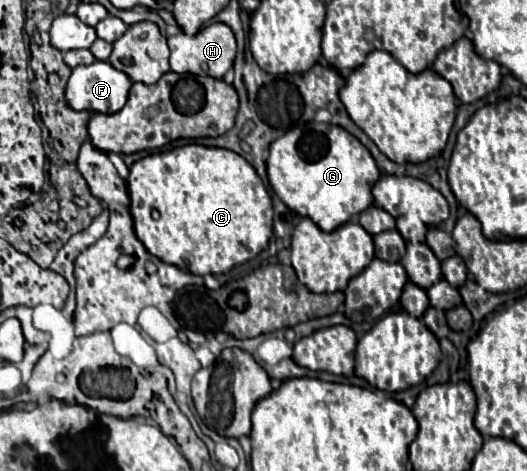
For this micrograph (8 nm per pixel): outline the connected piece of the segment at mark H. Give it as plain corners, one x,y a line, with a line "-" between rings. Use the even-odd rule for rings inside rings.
213,23
205,29
201,29
197,35
185,35
177,33
167,39
171,55
169,65
175,73
189,73
189,75
209,75
215,79
221,79
235,61
235,37
233,31
225,23

